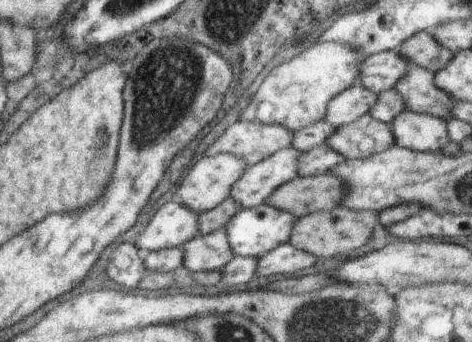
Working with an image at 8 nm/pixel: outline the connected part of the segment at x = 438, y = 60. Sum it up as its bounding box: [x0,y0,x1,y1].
[398,31,455,73]

